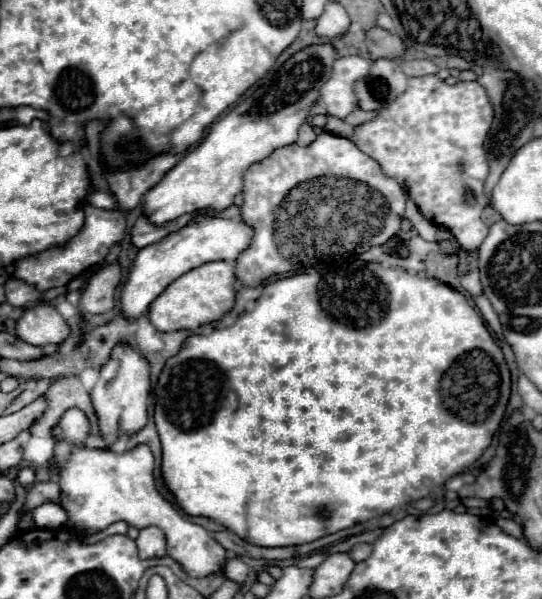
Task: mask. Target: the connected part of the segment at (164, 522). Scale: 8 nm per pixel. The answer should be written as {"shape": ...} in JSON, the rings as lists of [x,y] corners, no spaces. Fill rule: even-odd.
{"shape":[[[71,408],[65,410],[63,416],[59,418],[59,422],[53,426],[51,430],[53,438],[55,438],[55,448],[53,448],[53,458],[51,458],[51,472],[55,472],[59,476],[59,484],[61,484],[61,506],[67,510],[67,524],[77,530],[83,536],[95,534],[105,530],[109,524],[113,522],[127,522],[129,526],[157,526],[165,532],[167,538],[167,554],[177,560],[185,572],[189,572],[195,578],[213,574],[213,572],[221,572],[227,558],[225,558],[225,548],[219,546],[217,540],[213,540],[209,536],[209,532],[199,526],[193,524],[189,520],[185,520],[177,508],[167,502],[155,486],[155,478],[153,478],[153,454],[149,450],[149,446],[135,446],[131,450],[125,452],[113,452],[111,448],[91,448],[87,446],[87,436],[91,434],[91,424],[89,418],[85,416],[83,410],[79,408]]]}

